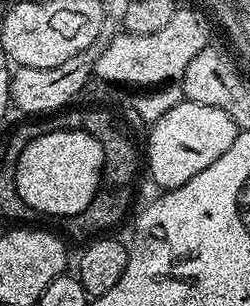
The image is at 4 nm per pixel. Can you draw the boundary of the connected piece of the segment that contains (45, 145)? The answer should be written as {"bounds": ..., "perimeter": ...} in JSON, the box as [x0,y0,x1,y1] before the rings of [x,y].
{"bounds":[16,130,105,219],"perimeter":[[[59,130],[51,134],[41,135],[40,138],[33,139],[25,151],[17,159],[16,165],[16,189],[21,195],[21,199],[36,210],[39,215],[48,213],[51,217],[64,219],[77,215],[89,207],[89,203],[100,192],[99,180],[105,176],[103,167],[103,148],[93,135],[83,133],[81,130]]]}

